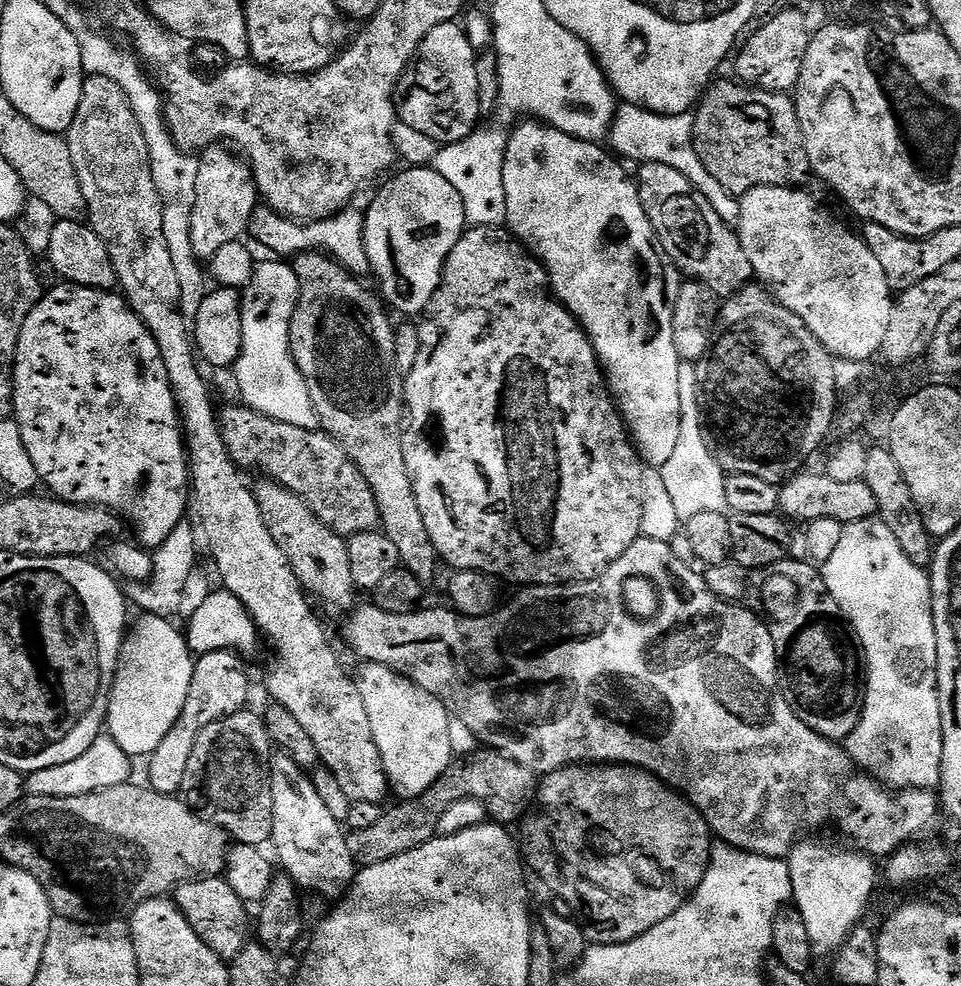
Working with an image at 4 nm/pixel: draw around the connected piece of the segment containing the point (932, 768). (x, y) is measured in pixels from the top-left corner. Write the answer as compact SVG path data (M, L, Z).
M873 518L844 525L838 550L822 566L822 575L834 602L838 602L856 634L866 665L864 706L860 709L858 726L846 741L848 757L861 773L874 777L889 789L935 789L940 782L944 739L938 698L938 638L934 634L929 573L906 558L902 546L890 534L890 526Z

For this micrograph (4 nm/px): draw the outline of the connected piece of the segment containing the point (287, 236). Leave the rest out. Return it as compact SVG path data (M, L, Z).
M260 206L252 216L252 221L248 223L248 232L262 247L269 248L280 256L292 258L303 252L322 251L337 259L352 275L362 278L364 274L371 273L369 254L364 244L365 215L351 212L345 210L337 213L332 220L334 226L330 226L331 224L305 226L299 221L288 219L287 216L279 216L267 206Z

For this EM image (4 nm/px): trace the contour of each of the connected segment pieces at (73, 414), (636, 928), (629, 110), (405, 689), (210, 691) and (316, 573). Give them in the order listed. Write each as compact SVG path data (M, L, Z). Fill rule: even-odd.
M60 282L57 285L57 288L52 288L49 292L47 289L41 295L40 301L30 310L22 326L22 334L18 338L16 367L12 369L12 411L17 426L22 430L22 442L26 446L26 454L32 463L31 471L40 475L41 482L49 488L47 491L57 500L109 510L121 508L136 527L135 539L149 550L160 549L174 528L186 519L184 511L187 508L189 511L190 508L188 453L180 414L176 410L176 399L172 393L172 383L166 372L166 362L162 358L162 350L158 348L154 334L150 334L142 318L138 318L138 314L128 305L119 291L83 288L67 282Z
M585 762L583 764L569 764L566 768L559 768L557 772L549 772L539 781L536 789L536 795L534 797L534 807L523 817L522 825L524 829L521 830L520 836L518 832L518 844L522 849L522 859L529 869L532 868L536 871L536 876L549 888L549 893L552 896L558 898L566 898L566 902L570 902L570 906L574 909L576 915L575 921L580 925L580 929L584 931L584 936L588 939L589 945L593 944L625 944L630 942L634 938L638 938L642 934L646 934L646 930L654 930L654 926L658 926L658 922L666 922L666 918L670 918L670 914L674 914L676 911L688 901L689 896L695 892L696 888L702 882L702 878L706 874L708 869L708 863L712 857L712 846L714 843L714 837L712 835L712 829L709 828L708 823L702 818L702 814L687 800L687 798L680 795L674 788L668 787L667 784L663 784L657 776L652 775L650 772L645 772L643 768L634 768L627 764L606 764L603 762Z
M621 103L612 126L608 130L607 143L612 143L611 151L625 161L636 160L640 164L661 164L674 166L678 174L682 174L710 202L710 206L727 224L735 225L740 220L740 202L737 197L730 195L714 179L714 174L702 166L702 158L694 150L692 141L693 117L683 112L677 116L663 116L657 112L647 112L637 104Z
M368 662L363 667L358 675L360 693L362 702L366 702L366 714L370 714L370 730L374 730L388 787L400 800L413 800L426 794L454 763L450 744L453 717L437 696L422 690L407 676L381 664Z
M218 650L207 652L195 661L194 678L190 682L190 694L186 698L186 706L174 722L170 734L158 742L158 746L147 757L147 783L158 794L177 795L184 787L186 766L190 766L190 754L194 754L194 746L198 734L206 730L215 720L226 718L230 714L241 711L248 700L248 676L243 672L244 664L241 653Z
M260 478L257 481L254 491L258 510L262 510L262 522L266 522L266 530L270 530L270 538L274 538L278 550L286 554L301 588L309 597L317 596L326 607L343 614L351 613L358 604L358 589L354 574L350 574L347 539L330 530L301 496L286 490L277 480Z

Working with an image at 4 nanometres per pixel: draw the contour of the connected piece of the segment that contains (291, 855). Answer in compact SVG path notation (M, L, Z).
M283 754L273 755L272 758L272 793L274 794L274 830L272 831L272 839L270 841L271 847L276 847L275 859L278 861L280 859L280 864L282 867L283 875L288 876L294 883L296 883L297 889L303 890L308 894L315 894L325 898L340 898L347 893L348 889L352 886L352 881L356 878L356 873L358 871L358 865L355 860L353 860L350 854L350 846L348 845L348 837L346 835L345 829L342 827L341 821L334 818L334 814L330 814L330 810L326 810L326 805L322 803L321 796L318 795L318 790L314 790L312 785L312 777L303 768L299 768L290 757Z

